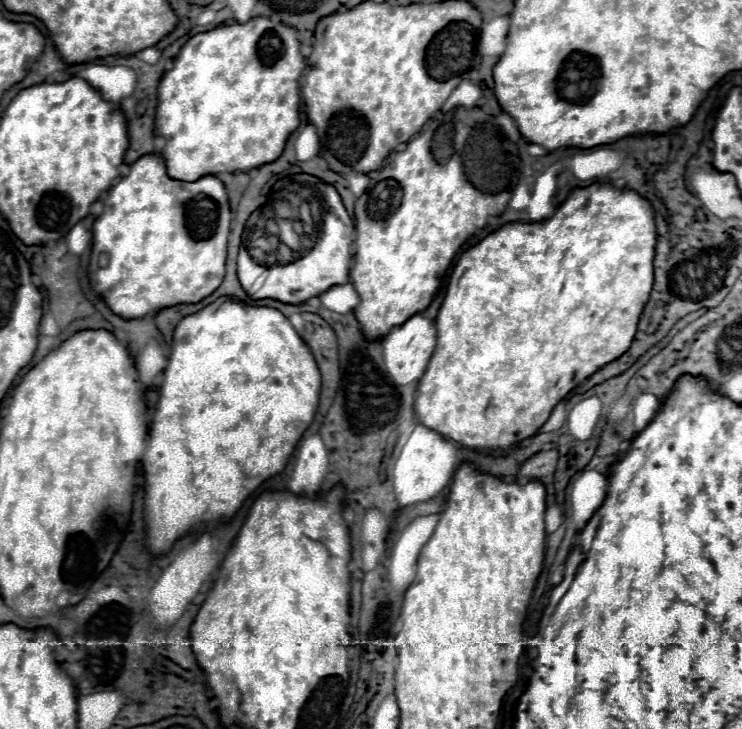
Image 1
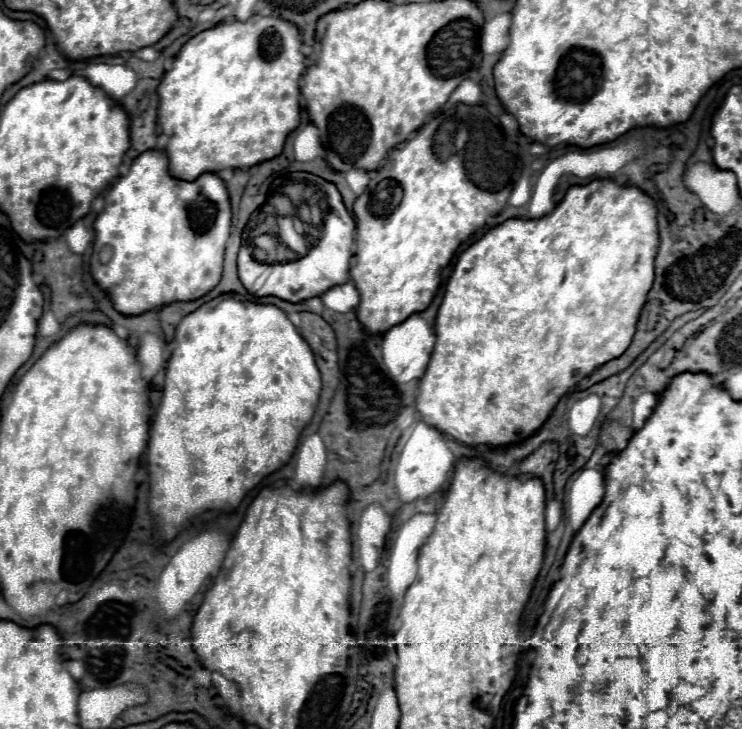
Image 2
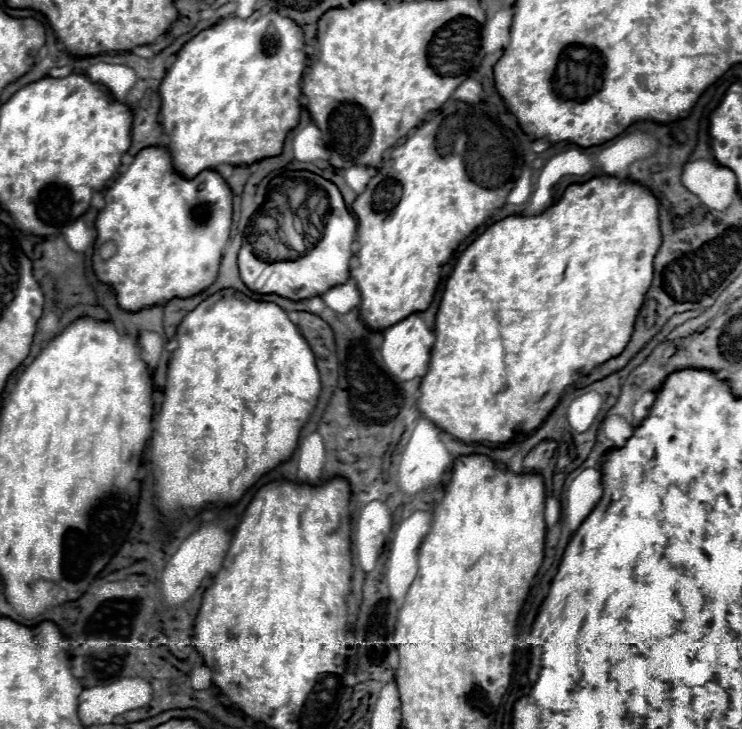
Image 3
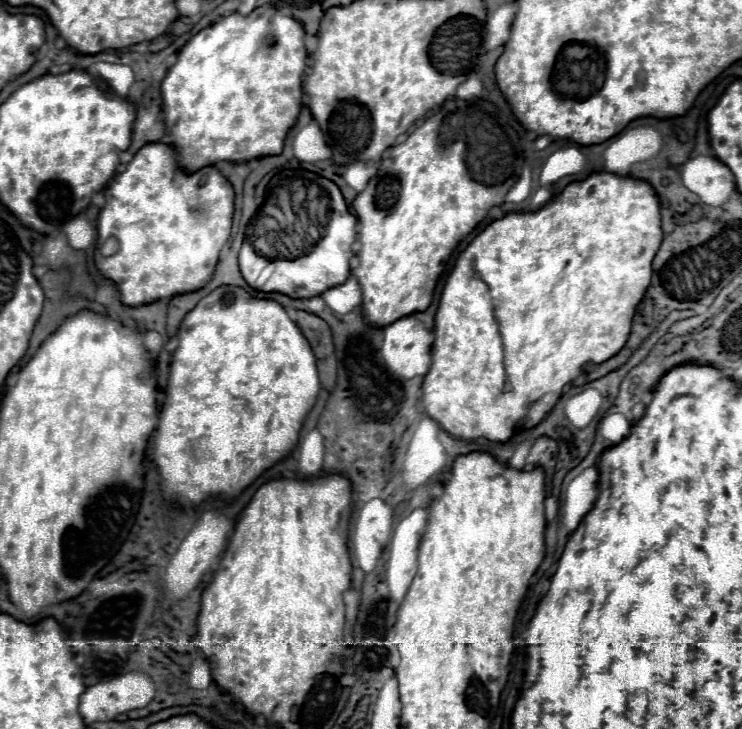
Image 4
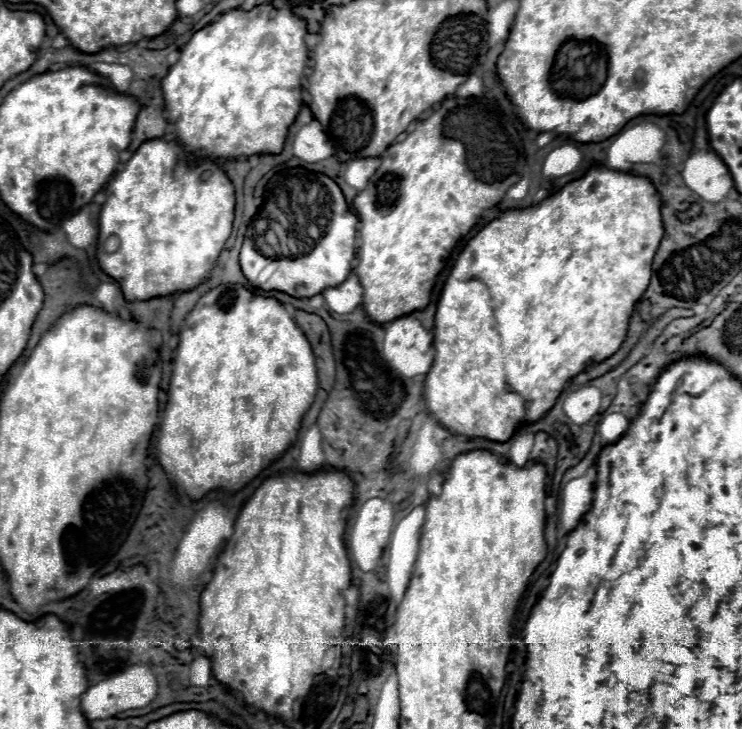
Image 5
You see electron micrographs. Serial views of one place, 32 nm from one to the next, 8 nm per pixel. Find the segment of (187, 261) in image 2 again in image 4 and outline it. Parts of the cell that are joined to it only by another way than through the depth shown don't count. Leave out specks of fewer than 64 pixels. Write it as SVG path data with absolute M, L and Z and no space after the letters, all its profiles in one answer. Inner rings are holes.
M168 144L142 146L132 162L120 172L104 190L106 204L96 220L96 246L100 248L108 238L118 240L118 252L104 258L100 250L94 254L94 262L102 278L112 280L120 292L124 306L142 306L156 300L182 296L206 286L216 270L220 250L230 238L232 214L234 214L234 190L230 182L214 166L206 166L188 176L176 166L176 152Z

